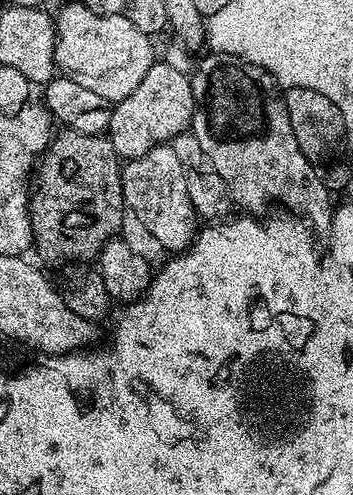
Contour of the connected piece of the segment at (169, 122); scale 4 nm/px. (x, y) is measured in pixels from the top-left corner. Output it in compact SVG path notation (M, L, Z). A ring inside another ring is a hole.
M154 61L142 77L142 85L112 108L106 137L114 145L116 154L127 161L146 153L151 147L167 144L174 136L189 130L194 113L192 80L169 63Z

